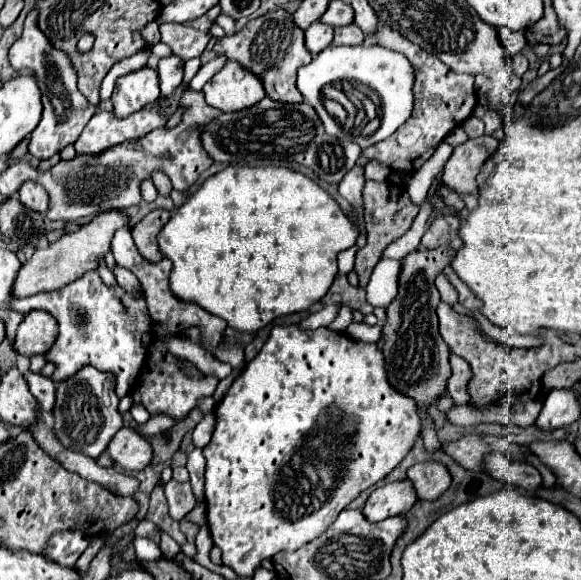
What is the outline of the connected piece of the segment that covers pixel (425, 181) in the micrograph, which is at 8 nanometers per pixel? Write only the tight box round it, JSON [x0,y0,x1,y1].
[404,142,454,206]

